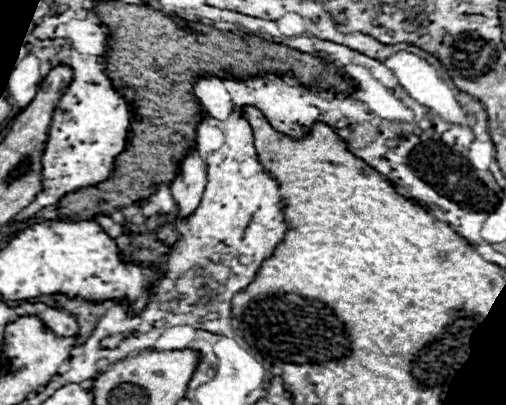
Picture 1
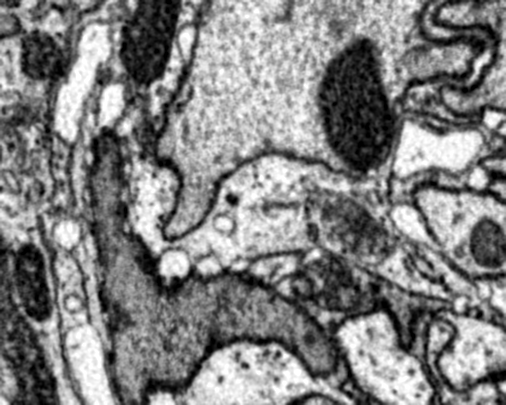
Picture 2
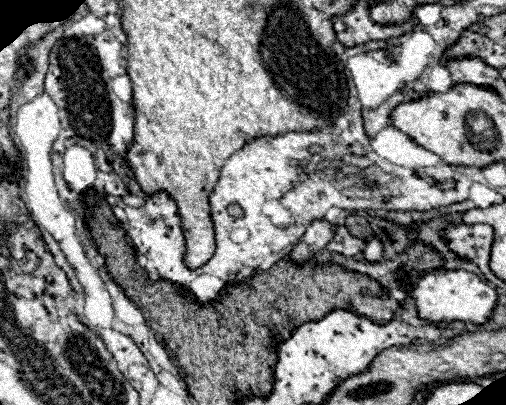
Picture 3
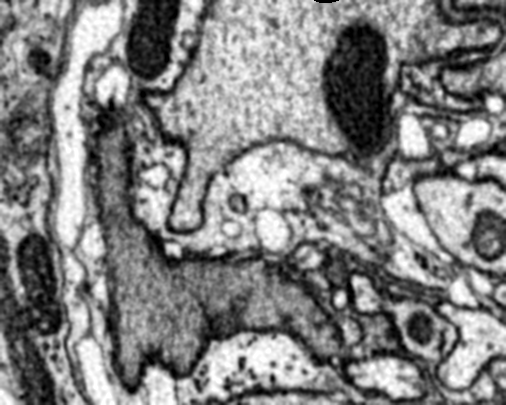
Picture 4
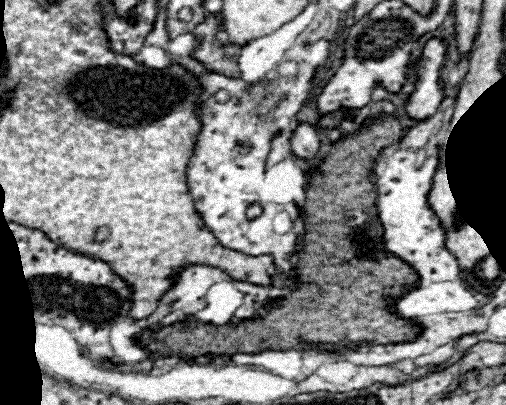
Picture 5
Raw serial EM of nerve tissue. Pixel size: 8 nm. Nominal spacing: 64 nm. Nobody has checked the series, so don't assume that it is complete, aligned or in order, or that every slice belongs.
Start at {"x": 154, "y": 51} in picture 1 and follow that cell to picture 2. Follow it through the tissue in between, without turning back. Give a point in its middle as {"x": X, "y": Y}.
{"x": 160, "y": 335}

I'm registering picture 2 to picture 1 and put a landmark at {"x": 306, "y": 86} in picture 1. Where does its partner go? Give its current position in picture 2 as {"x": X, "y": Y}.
{"x": 120, "y": 196}

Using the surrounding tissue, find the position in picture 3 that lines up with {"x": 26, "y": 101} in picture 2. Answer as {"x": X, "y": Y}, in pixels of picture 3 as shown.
{"x": 5, "y": 212}

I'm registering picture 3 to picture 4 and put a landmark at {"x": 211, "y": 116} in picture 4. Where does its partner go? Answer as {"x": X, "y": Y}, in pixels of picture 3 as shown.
{"x": 177, "y": 144}

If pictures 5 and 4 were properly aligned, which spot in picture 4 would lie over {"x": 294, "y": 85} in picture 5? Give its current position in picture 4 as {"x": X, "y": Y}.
{"x": 371, "y": 241}

